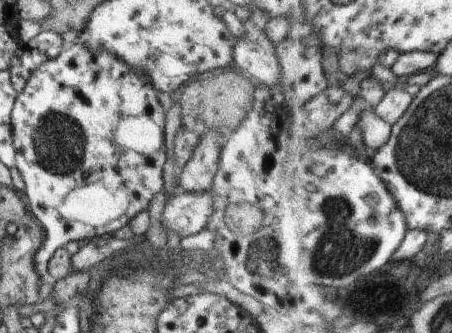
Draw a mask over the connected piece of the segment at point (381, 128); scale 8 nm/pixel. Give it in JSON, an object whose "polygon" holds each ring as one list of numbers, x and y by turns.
{"polygon":[[376,107,365,110,360,114,358,126,371,153,388,144,393,135,393,124,380,116]]}

